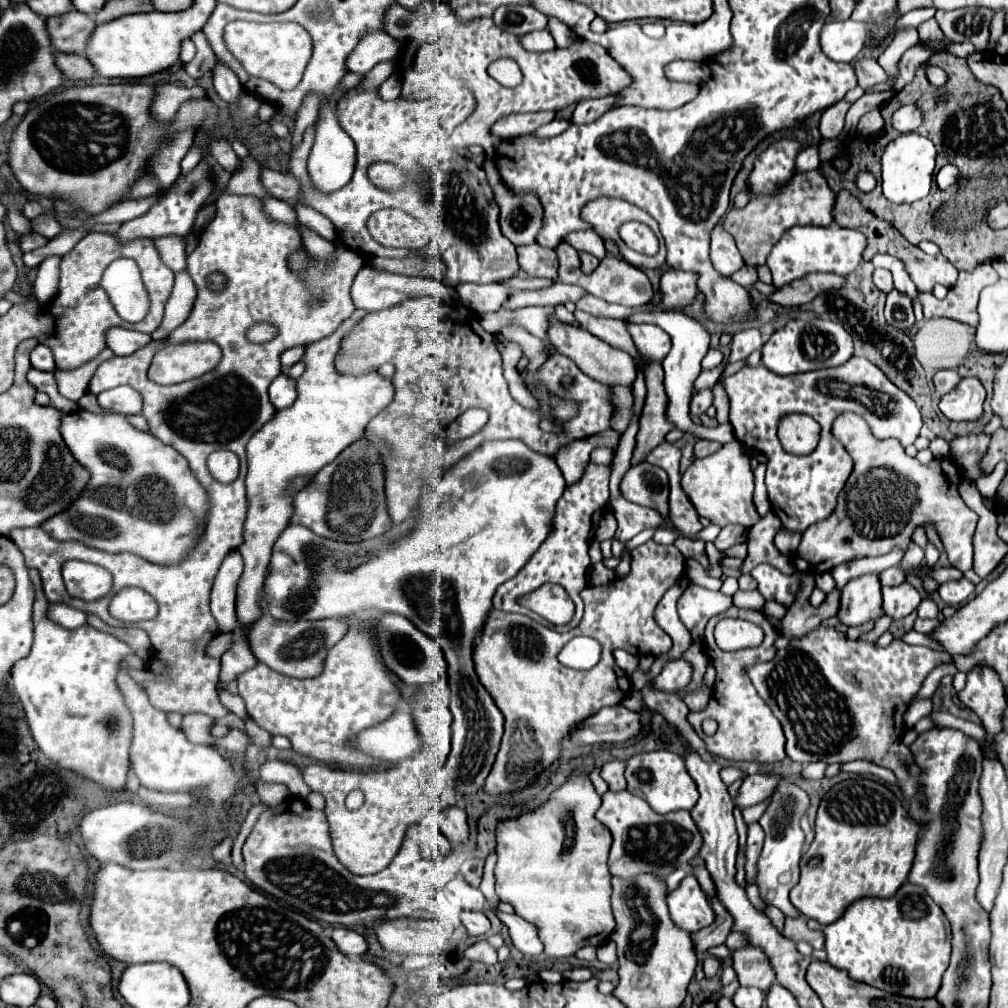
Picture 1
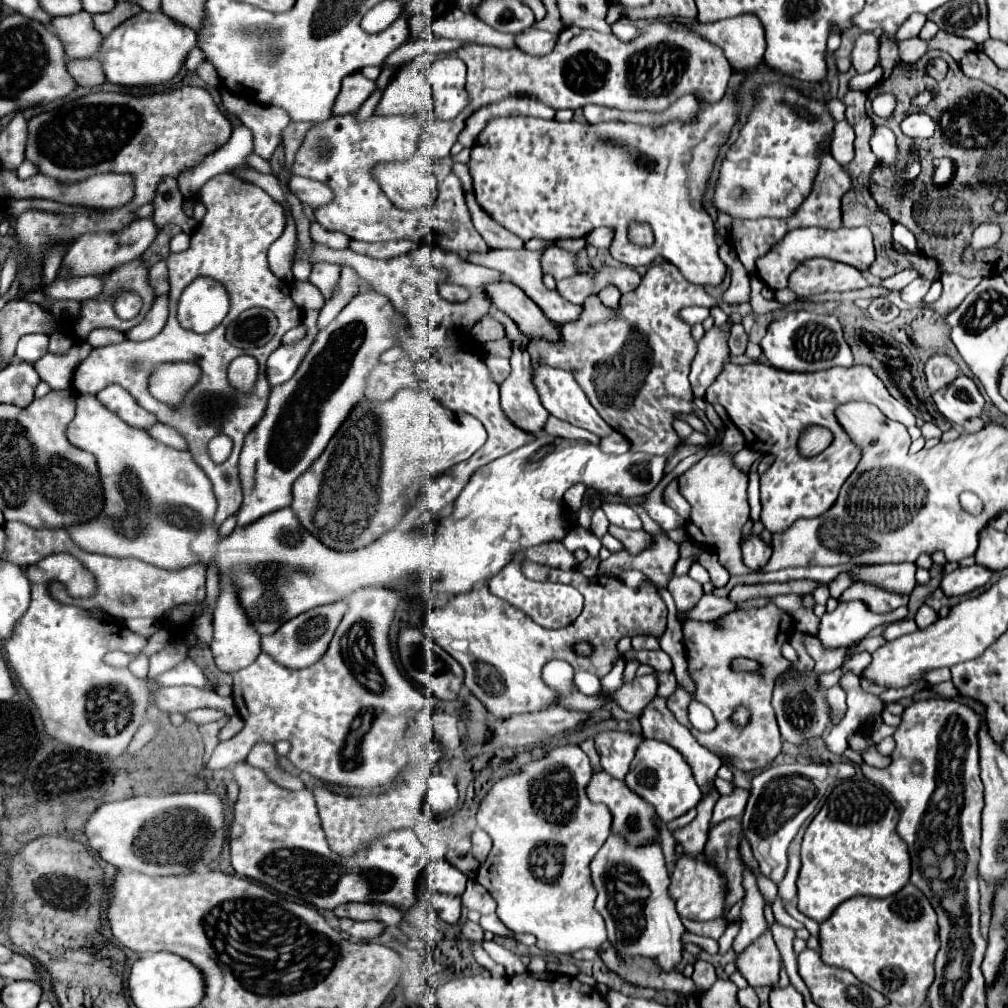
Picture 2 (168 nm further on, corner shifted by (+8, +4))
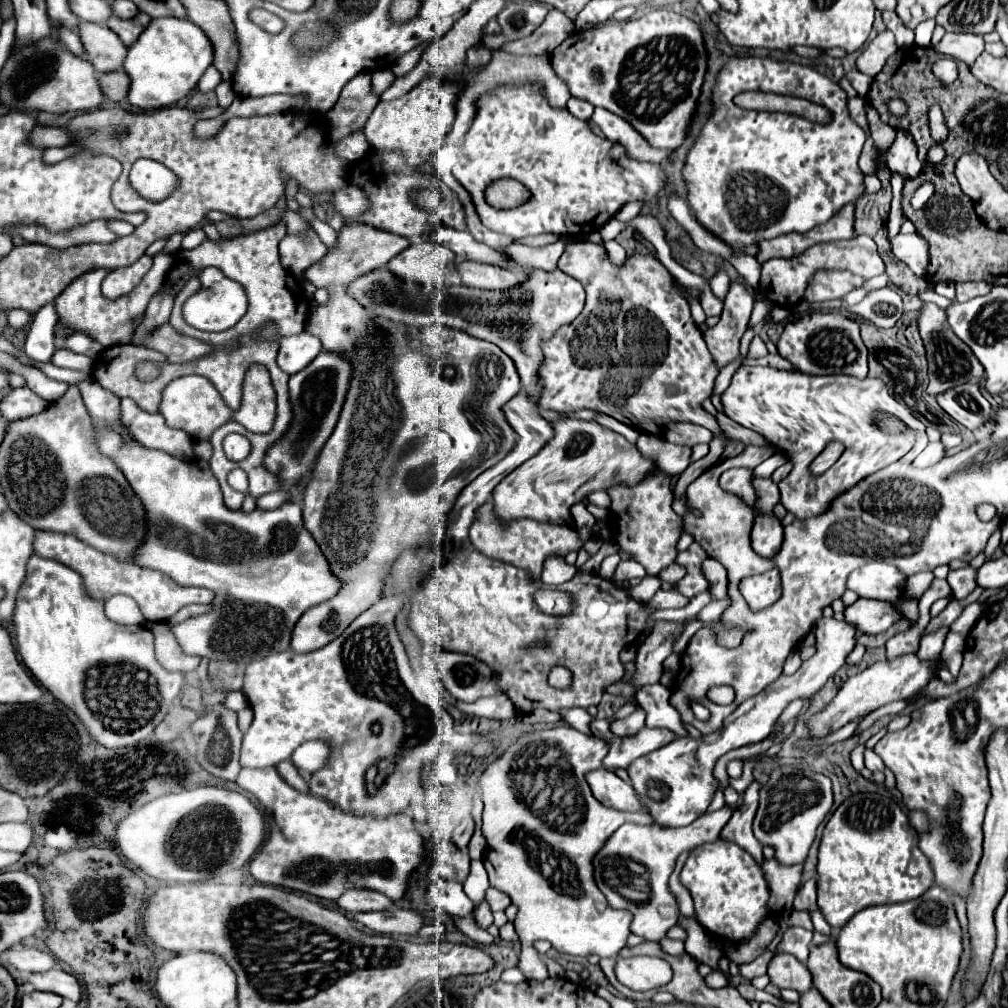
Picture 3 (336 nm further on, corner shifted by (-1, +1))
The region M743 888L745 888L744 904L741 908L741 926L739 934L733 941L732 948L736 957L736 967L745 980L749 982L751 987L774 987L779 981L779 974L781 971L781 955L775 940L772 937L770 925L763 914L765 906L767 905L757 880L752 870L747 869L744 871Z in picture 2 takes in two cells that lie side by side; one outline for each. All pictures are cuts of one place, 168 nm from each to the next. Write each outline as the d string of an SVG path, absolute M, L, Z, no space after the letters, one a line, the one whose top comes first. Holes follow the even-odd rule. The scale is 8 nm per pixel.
M750 869L744 871L743 888L745 888L745 896L740 912L741 926L732 944L733 951L737 954L742 953L748 945L763 936L765 931L770 930L770 925L763 914L767 904L757 886L755 874Z
M771 930L738 953L736 967L751 987L774 987L779 981L781 955Z

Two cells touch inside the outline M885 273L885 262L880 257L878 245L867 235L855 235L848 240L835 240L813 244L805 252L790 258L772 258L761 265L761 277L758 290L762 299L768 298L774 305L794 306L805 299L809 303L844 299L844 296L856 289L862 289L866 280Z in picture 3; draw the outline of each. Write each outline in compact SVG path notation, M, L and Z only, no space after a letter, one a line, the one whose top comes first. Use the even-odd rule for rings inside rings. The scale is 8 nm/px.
M855 235L848 240L835 240L813 244L805 252L790 258L772 258L761 265L758 290L762 299L768 298L774 305L794 306L803 300L809 280L818 269L846 270L868 280L885 273L885 262L880 257L878 245L867 235Z
M818 269L809 280L803 299L809 303L844 299L856 289L862 289L865 278L846 270Z

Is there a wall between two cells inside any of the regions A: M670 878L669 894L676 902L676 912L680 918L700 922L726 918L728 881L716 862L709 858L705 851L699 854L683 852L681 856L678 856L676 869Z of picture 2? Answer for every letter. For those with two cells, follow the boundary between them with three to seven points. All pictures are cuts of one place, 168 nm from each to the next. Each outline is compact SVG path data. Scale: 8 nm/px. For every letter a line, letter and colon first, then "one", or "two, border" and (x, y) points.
A: one

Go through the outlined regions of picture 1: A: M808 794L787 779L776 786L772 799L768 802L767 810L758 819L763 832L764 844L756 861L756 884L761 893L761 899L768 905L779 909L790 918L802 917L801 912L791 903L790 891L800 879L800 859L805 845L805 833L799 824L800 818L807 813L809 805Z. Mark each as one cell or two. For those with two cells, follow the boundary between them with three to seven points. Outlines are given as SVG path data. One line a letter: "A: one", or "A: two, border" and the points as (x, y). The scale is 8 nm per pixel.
A: one

